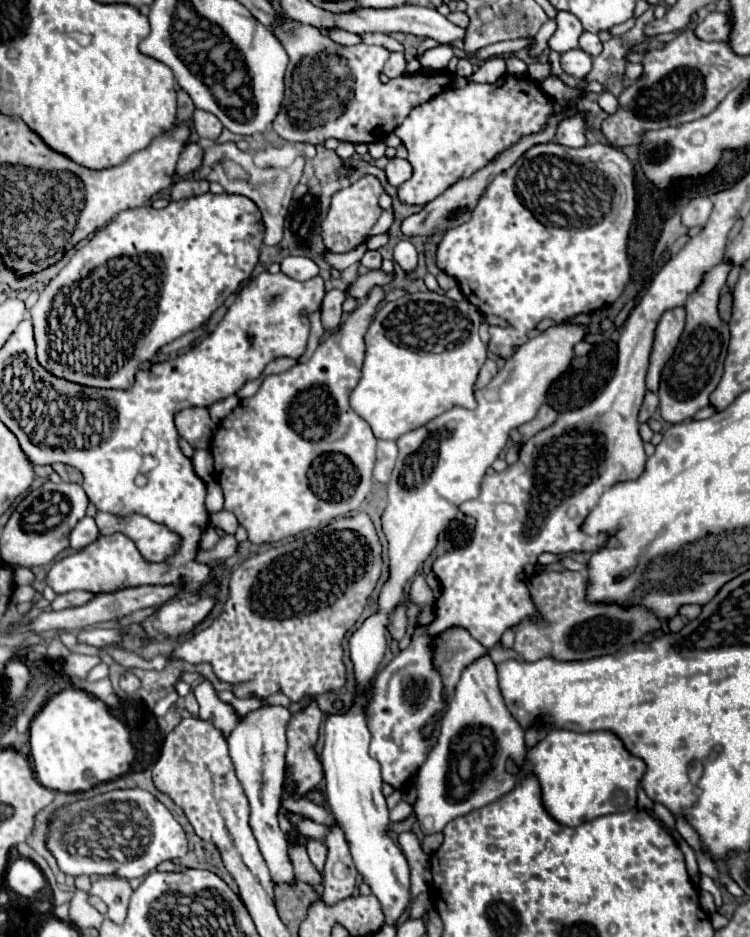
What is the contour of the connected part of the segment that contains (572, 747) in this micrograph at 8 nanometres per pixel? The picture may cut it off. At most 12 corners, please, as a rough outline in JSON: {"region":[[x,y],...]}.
{"region":[[610,731],[526,753],[568,827],[636,809],[646,765]]}

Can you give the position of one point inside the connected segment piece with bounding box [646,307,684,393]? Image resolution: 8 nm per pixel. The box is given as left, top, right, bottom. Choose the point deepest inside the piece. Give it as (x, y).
(671, 325)

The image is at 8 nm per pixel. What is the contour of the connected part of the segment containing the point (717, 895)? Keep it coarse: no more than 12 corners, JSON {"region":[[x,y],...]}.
{"region":[[700,873],[700,889],[712,894],[717,909],[723,904],[718,883]]}

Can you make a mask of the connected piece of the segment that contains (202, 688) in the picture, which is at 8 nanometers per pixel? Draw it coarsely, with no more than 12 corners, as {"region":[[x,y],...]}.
{"region":[[204,679],[194,687],[200,719],[212,721],[224,735],[236,727],[234,707],[218,697]]}

